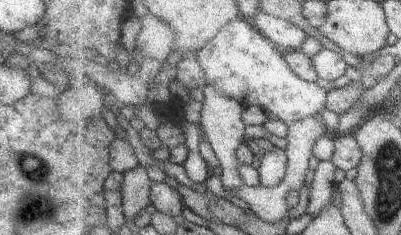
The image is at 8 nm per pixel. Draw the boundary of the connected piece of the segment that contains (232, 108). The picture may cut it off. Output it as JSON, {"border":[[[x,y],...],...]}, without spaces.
{"border":[[[206,86],[203,89],[204,100],[201,126],[204,137],[210,143],[215,156],[220,162],[222,186],[232,193],[238,190],[245,184],[244,179],[240,176],[238,168],[240,168],[241,161],[238,159],[238,148],[244,143],[243,139],[246,137],[246,124],[242,120],[242,112],[245,108],[236,100],[230,100],[226,96],[220,96],[214,90],[214,86]]]}

